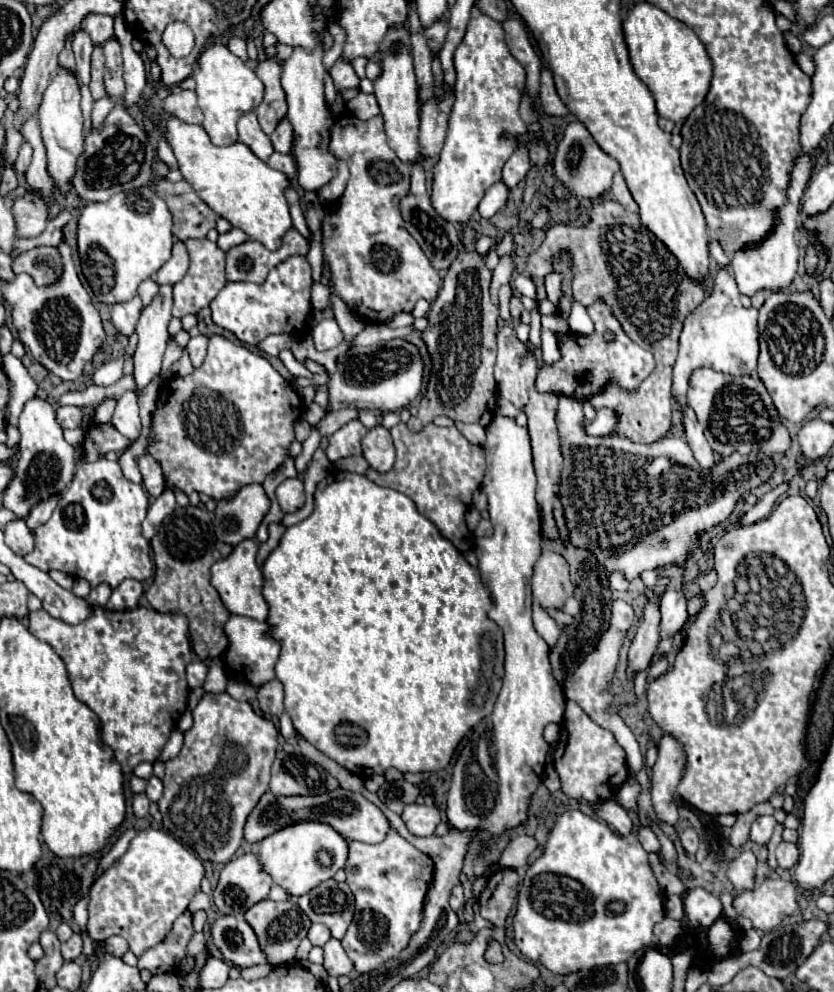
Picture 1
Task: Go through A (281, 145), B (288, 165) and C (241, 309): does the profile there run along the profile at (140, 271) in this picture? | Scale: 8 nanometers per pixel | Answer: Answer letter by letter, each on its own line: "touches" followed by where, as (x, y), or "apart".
A: apart
B: apart
C: apart

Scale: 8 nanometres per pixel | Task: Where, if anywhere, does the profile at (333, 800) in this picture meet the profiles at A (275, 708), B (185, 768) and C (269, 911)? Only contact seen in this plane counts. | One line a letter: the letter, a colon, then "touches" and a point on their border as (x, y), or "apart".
A: apart
B: touches (250, 813)
C: apart

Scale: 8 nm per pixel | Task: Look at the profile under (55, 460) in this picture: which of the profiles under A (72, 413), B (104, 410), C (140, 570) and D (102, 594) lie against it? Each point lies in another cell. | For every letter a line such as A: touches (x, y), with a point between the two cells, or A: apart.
A: touches (56, 419)
B: apart
C: touches (72, 478)
D: apart

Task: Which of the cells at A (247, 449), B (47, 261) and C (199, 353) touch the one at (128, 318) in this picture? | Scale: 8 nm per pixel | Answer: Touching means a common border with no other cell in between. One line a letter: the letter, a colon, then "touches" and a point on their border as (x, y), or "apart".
A: apart
B: apart
C: apart

